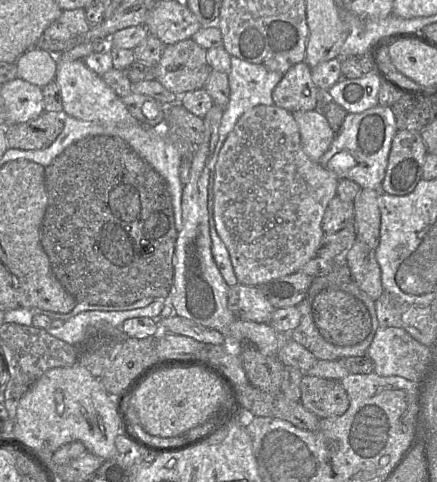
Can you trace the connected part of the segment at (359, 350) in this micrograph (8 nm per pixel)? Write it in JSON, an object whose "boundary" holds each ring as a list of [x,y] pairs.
{"boundary":[[[307,296],[305,302],[301,301],[298,308],[300,323],[289,333],[289,338],[307,348],[318,360],[337,360],[366,355],[366,351],[373,340],[374,331],[371,331],[372,328],[361,342],[350,346],[337,346],[327,342],[320,334],[312,317]]]}

